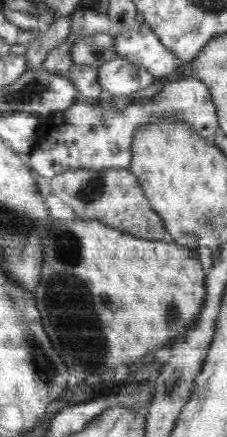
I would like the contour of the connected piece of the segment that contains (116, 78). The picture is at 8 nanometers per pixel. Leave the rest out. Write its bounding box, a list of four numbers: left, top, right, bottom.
[97,55,156,95]

